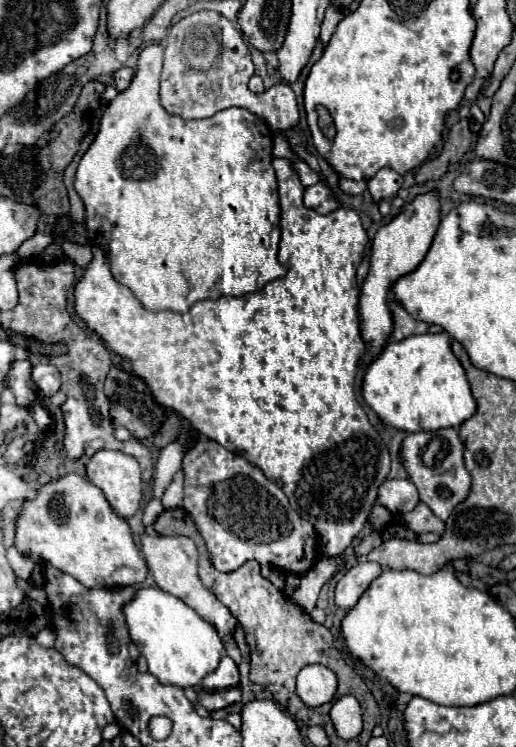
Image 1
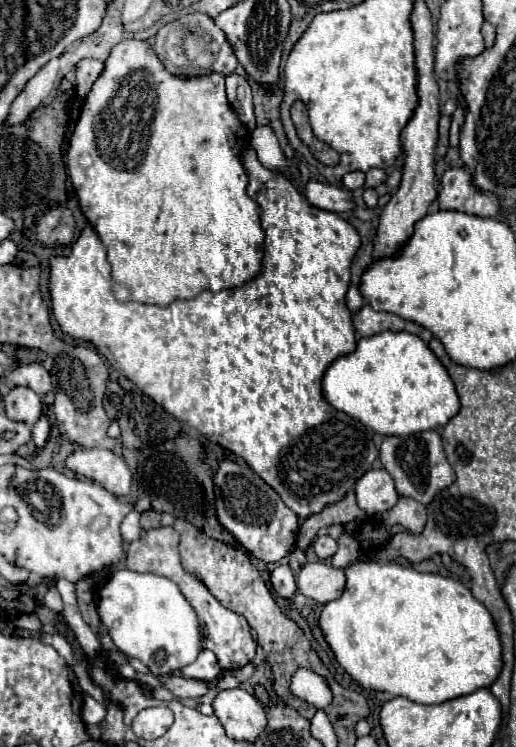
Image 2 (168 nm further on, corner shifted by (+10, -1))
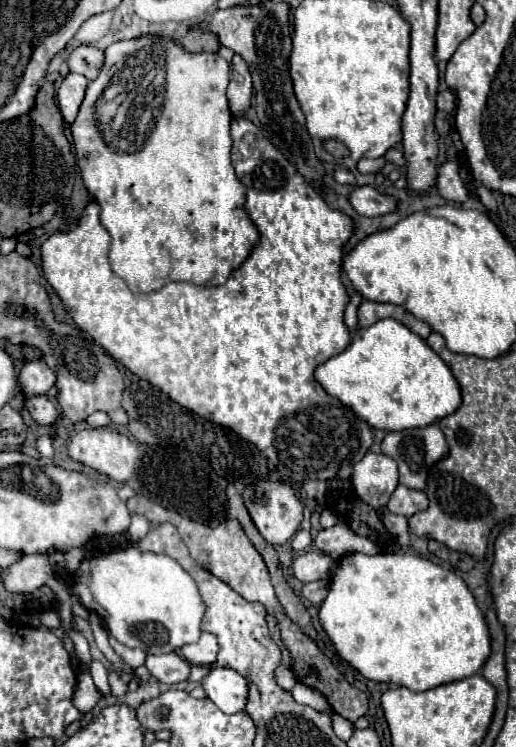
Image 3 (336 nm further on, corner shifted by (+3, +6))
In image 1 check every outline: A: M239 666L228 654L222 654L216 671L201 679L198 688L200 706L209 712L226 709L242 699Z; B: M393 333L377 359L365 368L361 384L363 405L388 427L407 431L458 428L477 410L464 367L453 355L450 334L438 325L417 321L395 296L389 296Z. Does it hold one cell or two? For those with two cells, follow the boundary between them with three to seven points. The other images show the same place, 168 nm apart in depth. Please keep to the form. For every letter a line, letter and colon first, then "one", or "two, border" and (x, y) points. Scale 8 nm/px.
A: two, border (238, 686), (212, 691), (199, 690)
B: two, border (442, 331), (412, 334), (389, 342)

